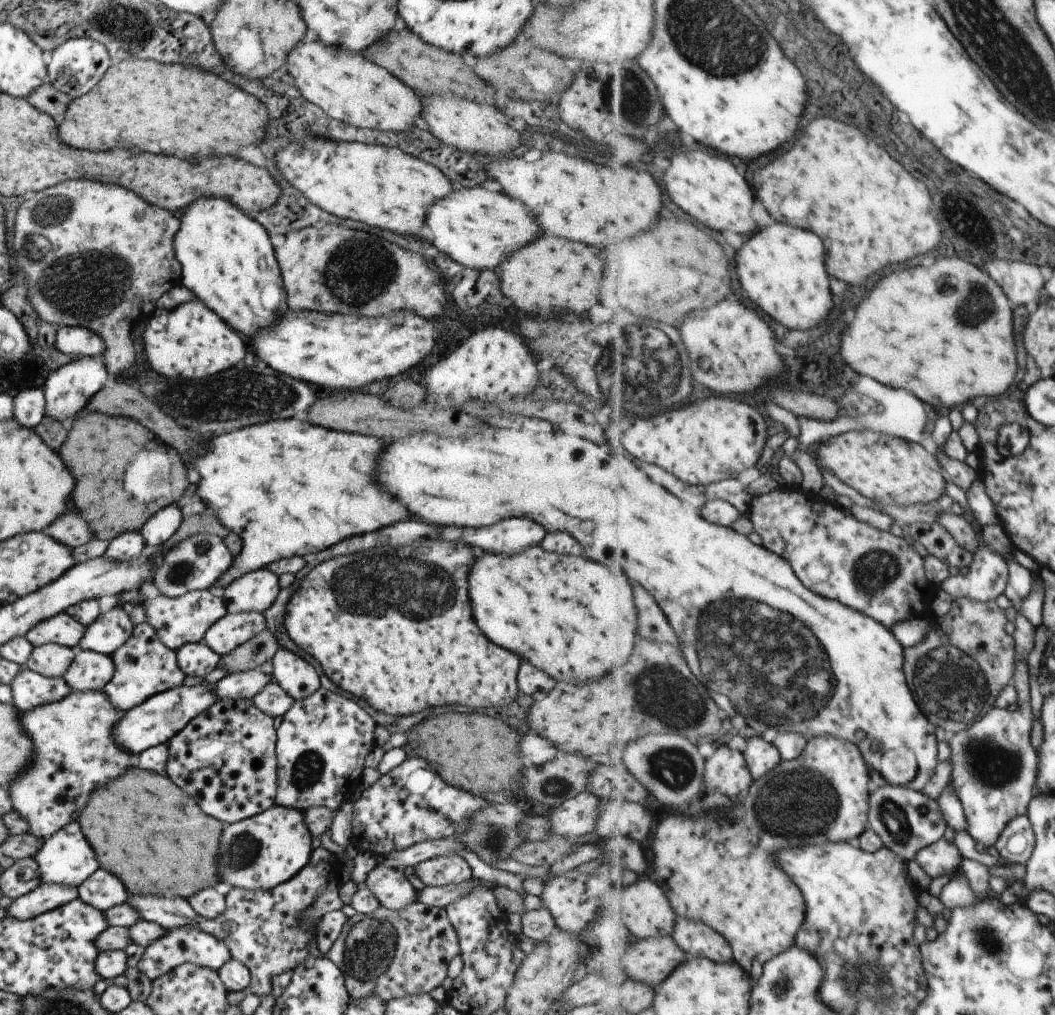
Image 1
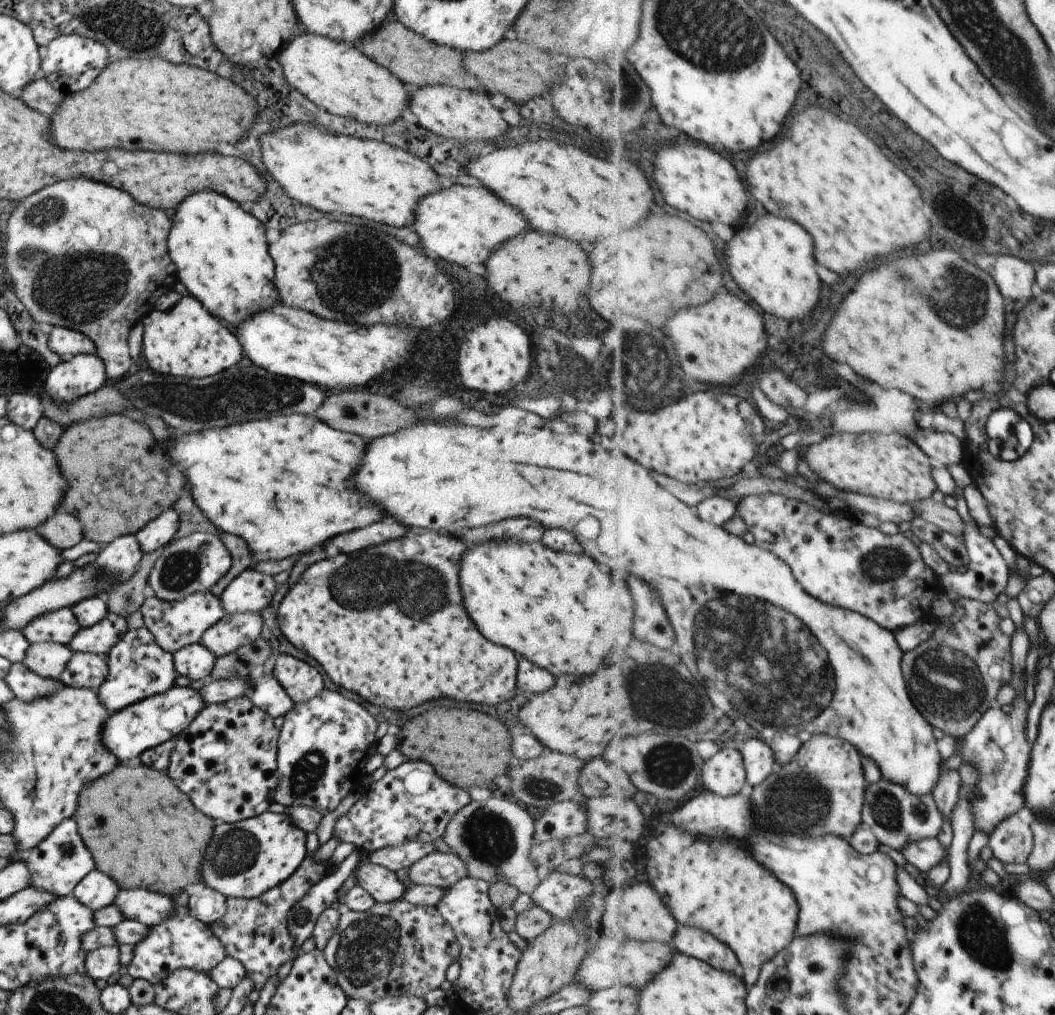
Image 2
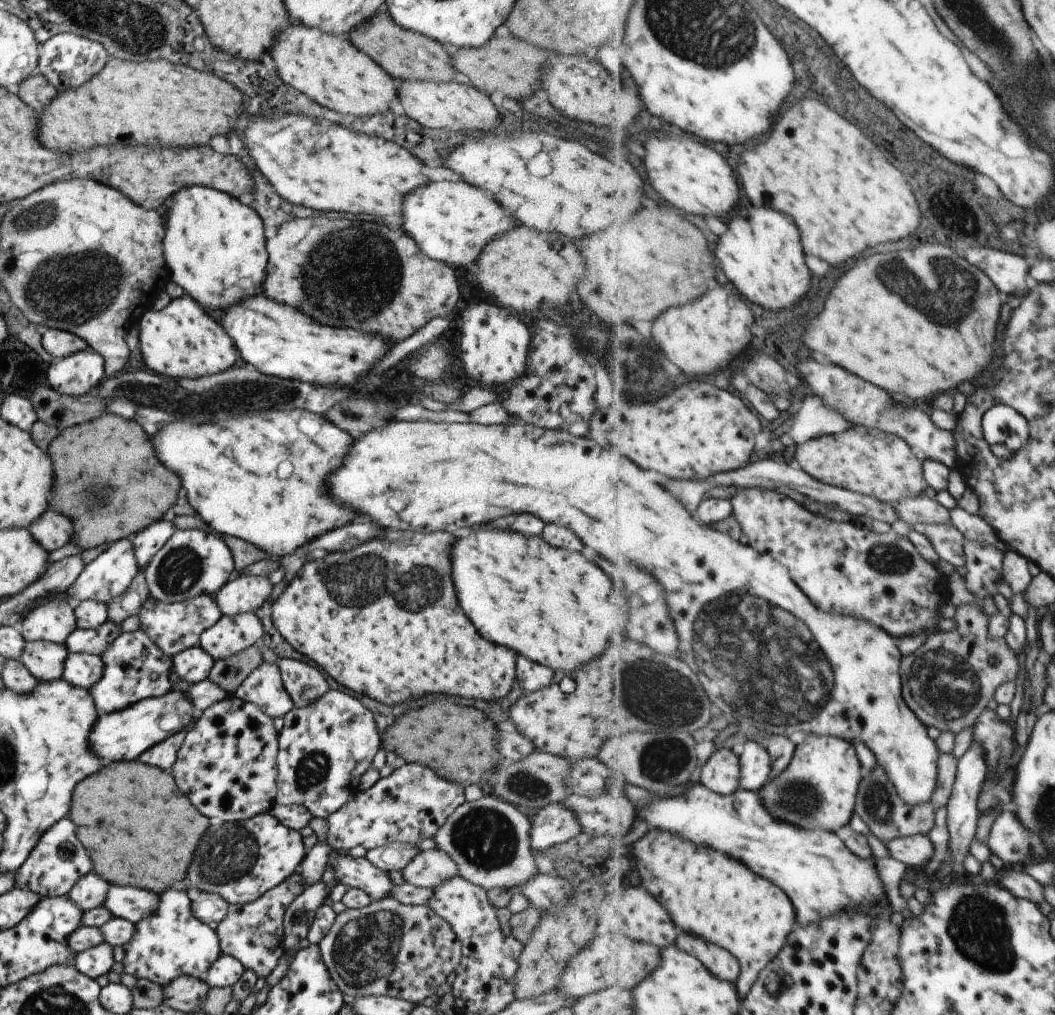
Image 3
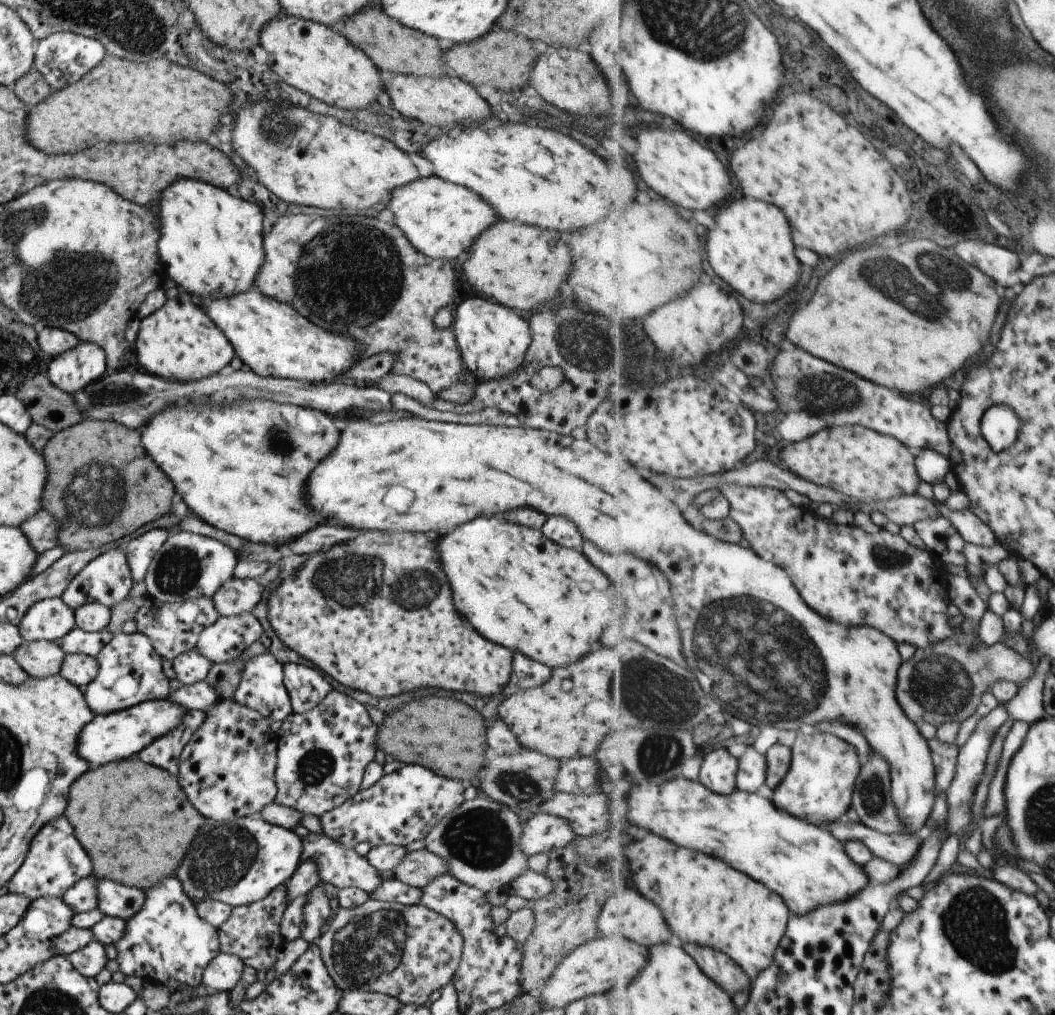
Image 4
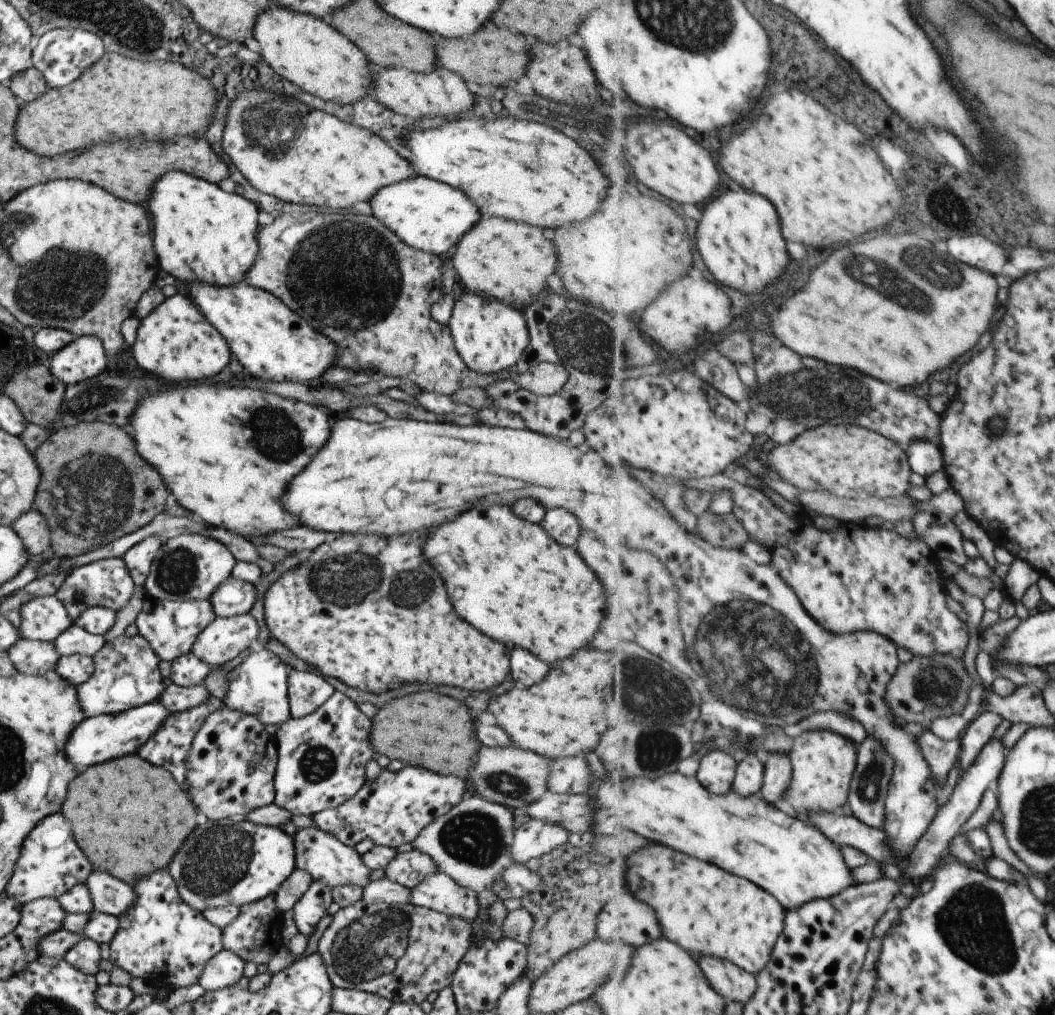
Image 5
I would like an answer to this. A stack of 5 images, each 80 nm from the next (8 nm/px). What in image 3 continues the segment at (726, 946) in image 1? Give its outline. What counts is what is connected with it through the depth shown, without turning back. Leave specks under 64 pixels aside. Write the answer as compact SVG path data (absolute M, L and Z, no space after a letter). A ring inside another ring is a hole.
M681 934L677 940L677 946L685 952L691 952L693 956L703 960L703 964L719 978L736 984L742 971L740 960L733 956L729 950L707 942L693 934Z

